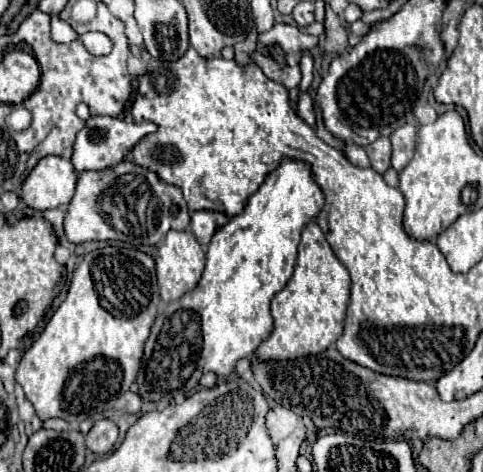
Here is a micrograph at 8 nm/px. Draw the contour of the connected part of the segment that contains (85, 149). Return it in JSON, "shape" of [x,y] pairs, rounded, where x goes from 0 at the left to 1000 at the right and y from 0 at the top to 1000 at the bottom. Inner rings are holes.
{"shape":[[[188,248],[180,256],[180,265],[155,290],[147,345],[151,345],[159,367],[234,354],[259,337],[259,328],[267,324],[267,311],[284,307],[284,299],[296,286],[317,282],[317,278],[325,278],[321,261],[275,261],[267,252],[255,252],[255,248]]]}

